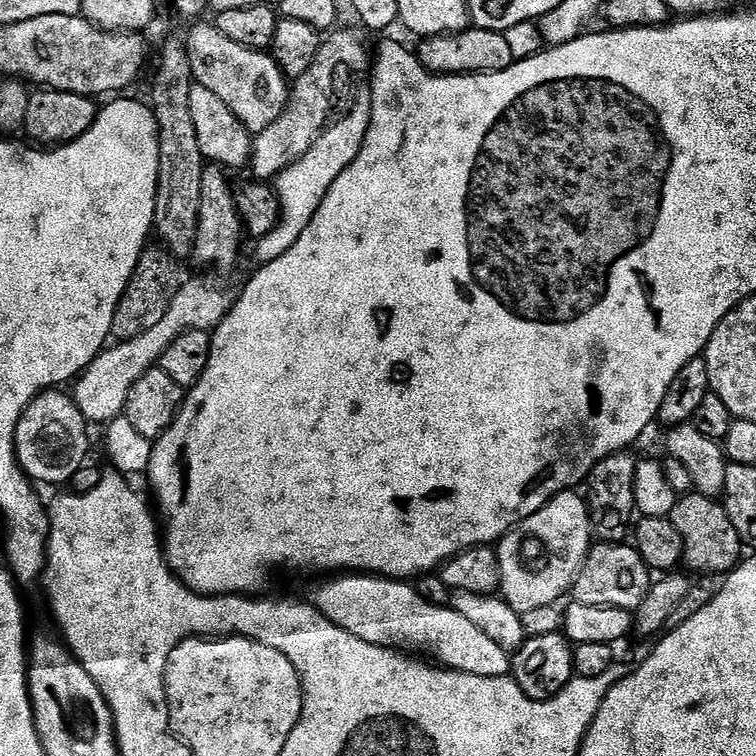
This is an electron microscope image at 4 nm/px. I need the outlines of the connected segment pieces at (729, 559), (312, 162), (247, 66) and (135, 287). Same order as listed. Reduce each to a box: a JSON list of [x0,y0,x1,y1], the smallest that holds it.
[[670,490,742,574],[256,86,372,266],[186,23,290,134],[112,246,182,341]]

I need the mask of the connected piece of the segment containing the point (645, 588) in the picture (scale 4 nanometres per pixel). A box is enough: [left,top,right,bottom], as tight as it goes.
[571,543,654,612]

